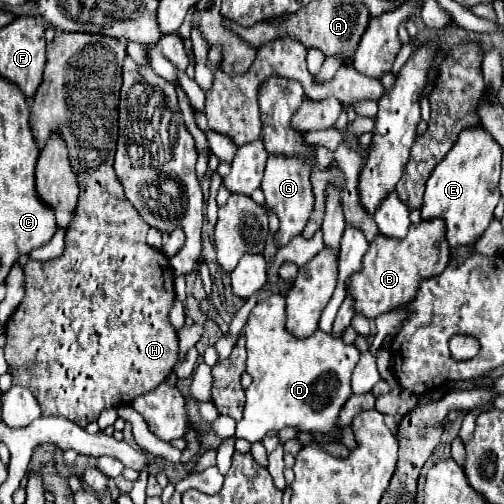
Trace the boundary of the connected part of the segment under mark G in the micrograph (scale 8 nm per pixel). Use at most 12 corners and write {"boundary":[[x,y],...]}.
{"boundary":[[333,151],[271,155],[261,191],[279,217],[275,245],[301,235],[313,211],[311,173]]}

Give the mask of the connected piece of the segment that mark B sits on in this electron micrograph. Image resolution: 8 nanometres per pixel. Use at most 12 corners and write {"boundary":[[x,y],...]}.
{"boundary":[[443,221],[377,235],[347,283],[355,313],[409,305],[451,259]]}

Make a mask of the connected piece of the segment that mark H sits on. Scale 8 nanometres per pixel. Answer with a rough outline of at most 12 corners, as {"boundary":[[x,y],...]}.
{"boundary":[[57,33],[31,129],[79,179],[25,265],[13,383],[85,427],[179,359],[113,171],[123,39]]}

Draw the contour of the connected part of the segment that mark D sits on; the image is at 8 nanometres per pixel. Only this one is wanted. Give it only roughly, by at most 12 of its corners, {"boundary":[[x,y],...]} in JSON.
{"boundary":[[281,293],[243,327],[237,439],[339,433],[355,345],[285,329]]}

